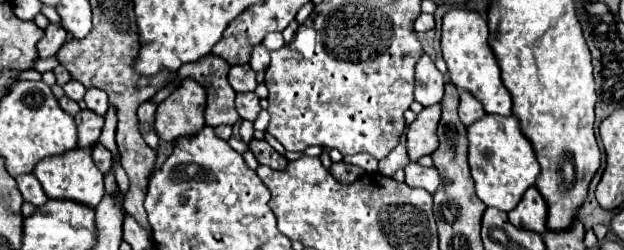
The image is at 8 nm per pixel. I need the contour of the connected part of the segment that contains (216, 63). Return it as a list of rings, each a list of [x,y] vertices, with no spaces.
[[[208,55],[200,61],[182,65],[178,69],[178,77],[190,77],[200,83],[206,91],[206,125],[234,125],[240,117],[234,107],[234,89],[228,83],[228,63],[222,57]]]

